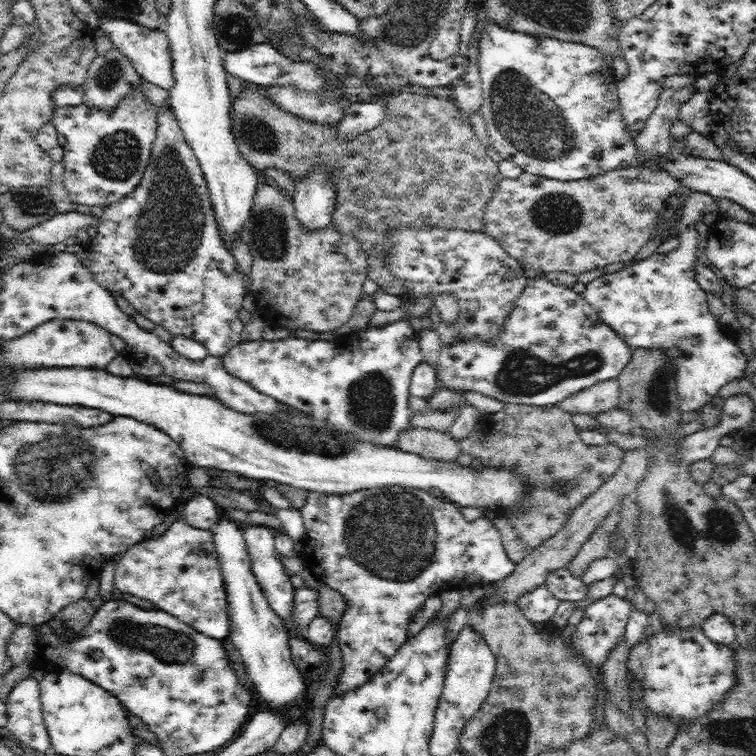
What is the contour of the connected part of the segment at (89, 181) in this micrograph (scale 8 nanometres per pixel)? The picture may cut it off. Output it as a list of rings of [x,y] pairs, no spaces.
[[[141,88],[132,90],[112,110],[78,106],[54,108],[50,124],[66,137],[64,158],[64,187],[70,201],[77,205],[108,207],[132,194],[150,164],[152,146],[158,128],[158,108]]]

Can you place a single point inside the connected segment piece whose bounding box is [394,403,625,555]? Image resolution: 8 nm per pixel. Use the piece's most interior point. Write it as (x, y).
(560, 470)

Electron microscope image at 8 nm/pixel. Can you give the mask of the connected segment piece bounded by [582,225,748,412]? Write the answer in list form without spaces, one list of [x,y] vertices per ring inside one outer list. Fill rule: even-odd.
[[[694,225],[689,226],[679,234],[679,246],[674,250],[666,254],[654,253],[650,258],[629,265],[619,272],[601,275],[588,283],[582,293],[586,302],[598,311],[600,319],[616,331],[616,335],[620,336],[630,349],[662,349],[672,357],[672,363],[676,363],[680,407],[684,412],[697,412],[712,402],[715,394],[724,385],[744,376],[748,364],[748,359],[736,344],[736,334],[720,324],[710,312],[705,290],[695,279],[699,237]],[[690,338],[696,338],[698,344],[693,344]]]

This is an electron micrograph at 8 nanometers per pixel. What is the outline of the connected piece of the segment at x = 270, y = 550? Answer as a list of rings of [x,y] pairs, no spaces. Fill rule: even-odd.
[[[253,525],[246,528],[244,531],[244,538],[248,547],[248,552],[251,558],[251,565],[256,580],[265,594],[268,603],[274,613],[282,619],[284,627],[287,631],[291,630],[293,626],[293,609],[294,609],[294,592],[295,588],[292,586],[290,576],[286,574],[283,564],[277,557],[277,551],[274,547],[274,537],[276,531],[266,525]]]

